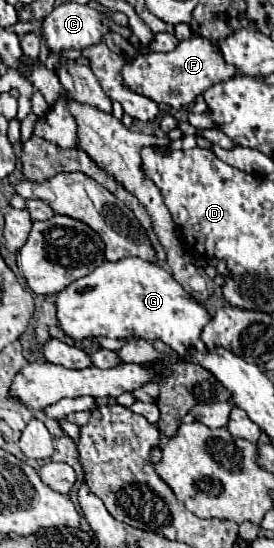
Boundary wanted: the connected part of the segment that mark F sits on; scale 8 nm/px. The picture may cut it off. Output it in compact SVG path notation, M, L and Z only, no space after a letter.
M192 36L190 40L180 42L172 52L160 52L160 54L148 52L148 54L140 54L132 60L126 60L120 74L122 74L124 86L128 86L132 92L142 94L142 96L154 100L156 104L166 104L166 106L172 106L178 110L178 108L194 102L194 98L198 94L202 94L208 86L232 78L236 74L236 68L228 66L220 58L216 46L210 40Z

